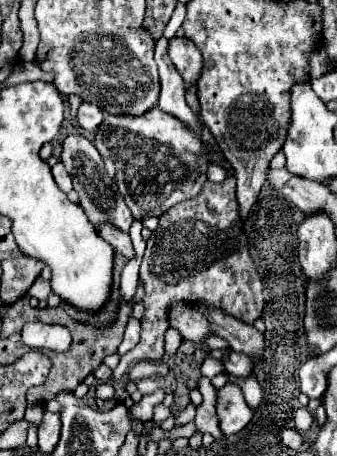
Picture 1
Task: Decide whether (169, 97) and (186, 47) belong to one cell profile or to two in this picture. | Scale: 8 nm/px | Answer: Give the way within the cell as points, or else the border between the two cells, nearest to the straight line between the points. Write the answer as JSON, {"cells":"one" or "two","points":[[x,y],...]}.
{"cells":"two","points":[[169,40],[168,56],[188,87]]}

